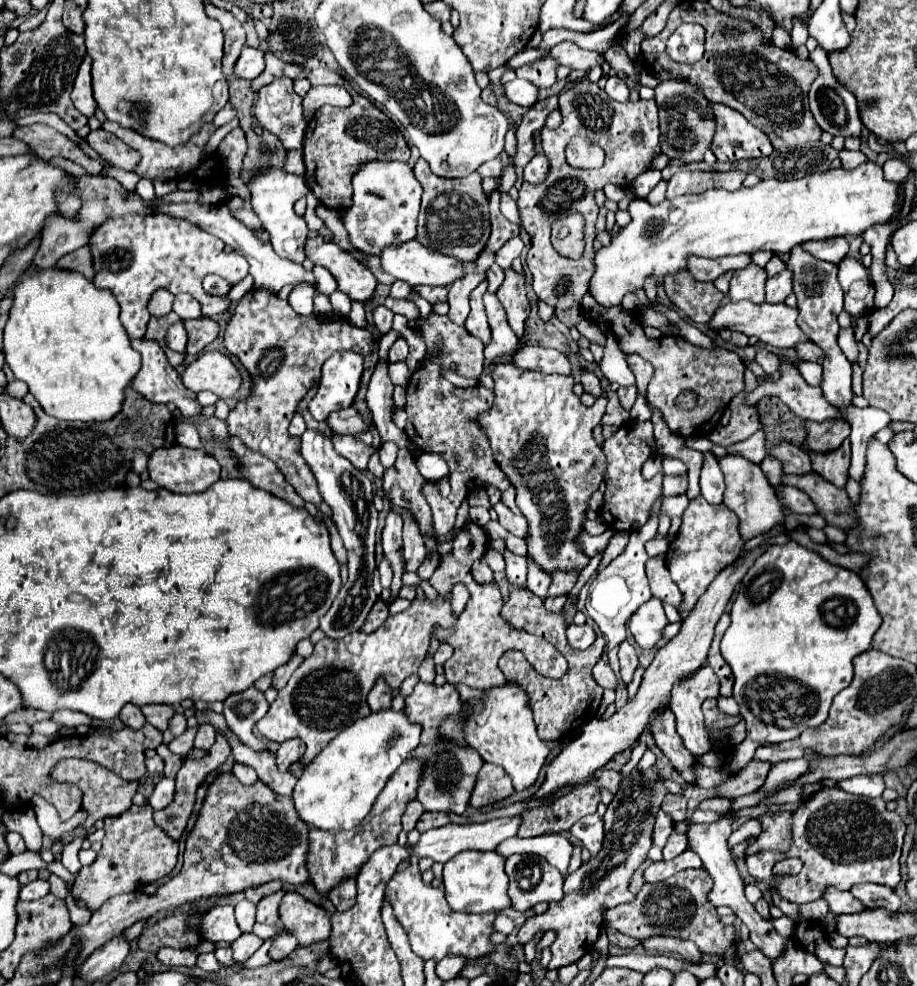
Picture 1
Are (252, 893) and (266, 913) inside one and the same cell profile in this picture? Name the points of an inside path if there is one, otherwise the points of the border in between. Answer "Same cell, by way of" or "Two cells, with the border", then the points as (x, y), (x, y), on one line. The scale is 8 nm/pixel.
Two cells, with the border (256, 904), (259, 903), (259, 901), (261, 901), (263, 897), (266, 897), (267, 895), (272, 895), (273, 893), (282, 890)

